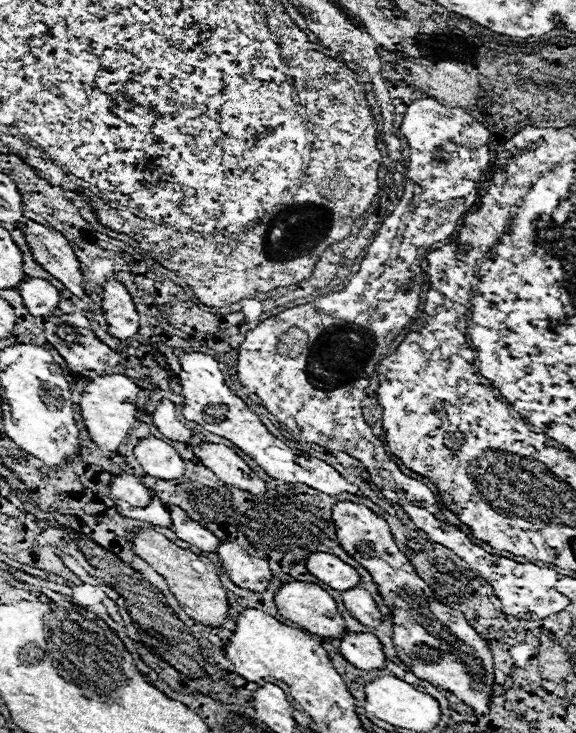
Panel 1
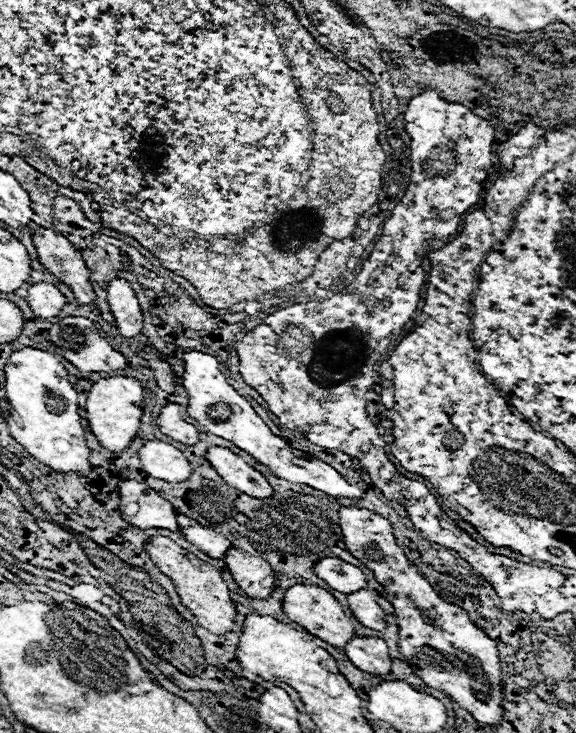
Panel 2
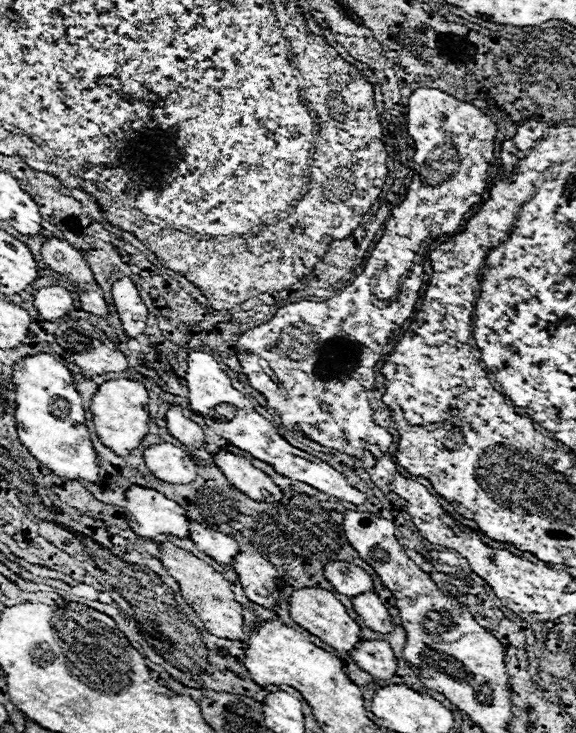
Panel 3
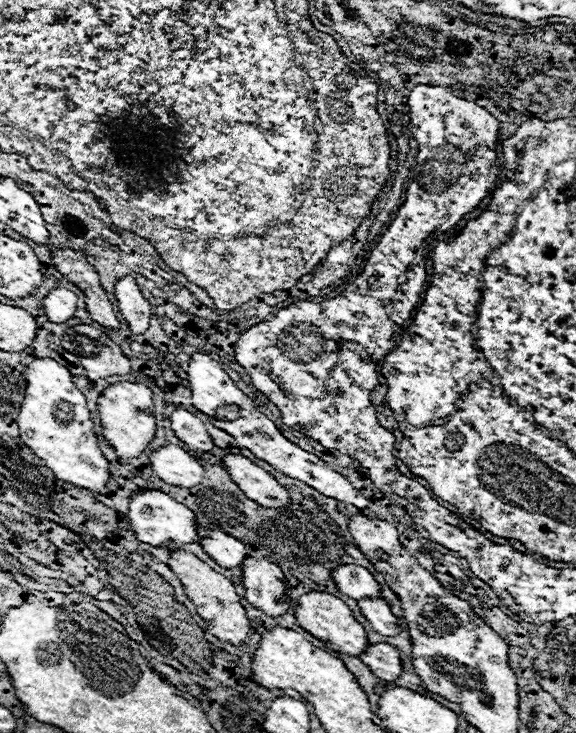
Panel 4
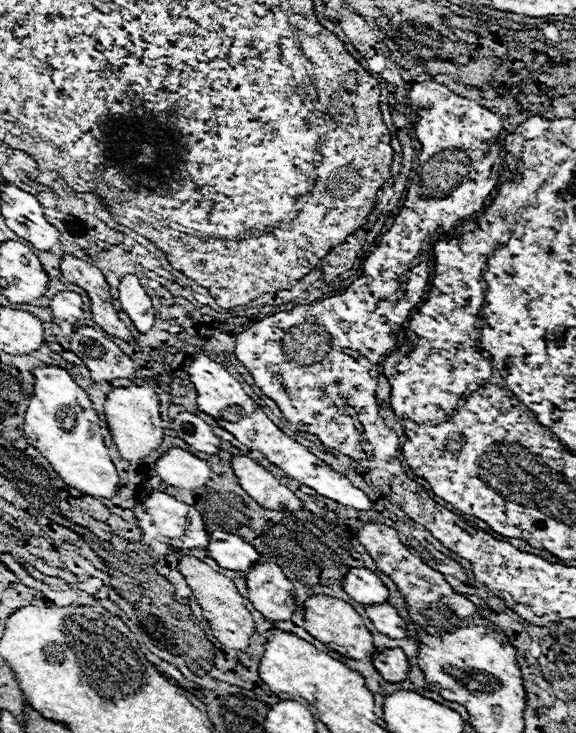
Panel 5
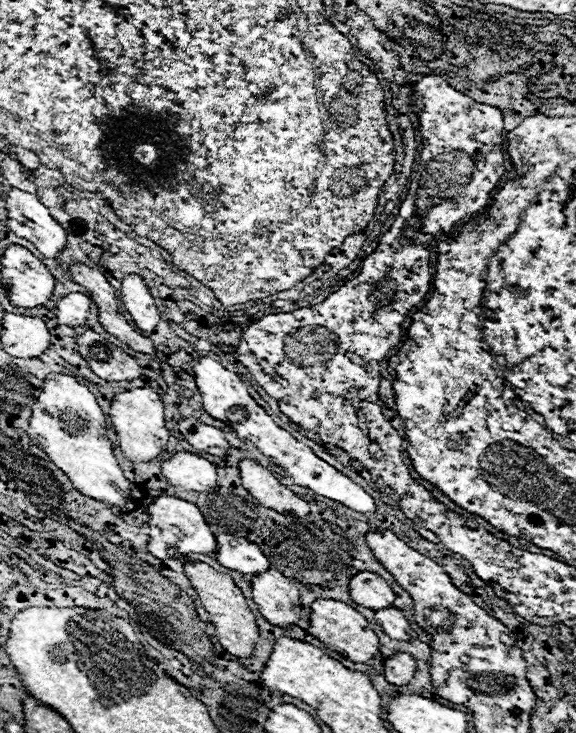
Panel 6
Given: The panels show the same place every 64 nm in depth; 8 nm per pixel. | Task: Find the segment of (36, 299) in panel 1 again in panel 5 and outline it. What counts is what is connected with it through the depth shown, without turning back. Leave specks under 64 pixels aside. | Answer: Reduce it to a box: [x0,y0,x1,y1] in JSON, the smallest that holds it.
[50,292,84,324]

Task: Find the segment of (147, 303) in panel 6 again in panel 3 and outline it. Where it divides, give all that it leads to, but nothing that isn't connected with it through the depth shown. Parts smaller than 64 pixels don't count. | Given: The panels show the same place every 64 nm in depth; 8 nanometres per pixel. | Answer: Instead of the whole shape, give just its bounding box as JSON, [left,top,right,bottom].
[112,276,148,336]

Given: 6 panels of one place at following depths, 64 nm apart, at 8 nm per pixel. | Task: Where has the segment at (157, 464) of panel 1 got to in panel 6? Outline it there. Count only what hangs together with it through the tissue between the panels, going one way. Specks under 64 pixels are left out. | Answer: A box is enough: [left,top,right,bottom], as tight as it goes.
[162,452,218,492]

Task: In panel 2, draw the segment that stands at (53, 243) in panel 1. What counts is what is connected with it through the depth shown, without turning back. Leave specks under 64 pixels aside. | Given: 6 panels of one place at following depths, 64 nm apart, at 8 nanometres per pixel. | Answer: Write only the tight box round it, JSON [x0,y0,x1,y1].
[32,226,96,306]

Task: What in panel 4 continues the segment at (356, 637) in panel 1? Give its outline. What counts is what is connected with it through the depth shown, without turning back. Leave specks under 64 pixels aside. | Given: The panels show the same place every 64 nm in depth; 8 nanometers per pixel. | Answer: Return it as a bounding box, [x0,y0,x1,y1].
[360,644,402,682]

